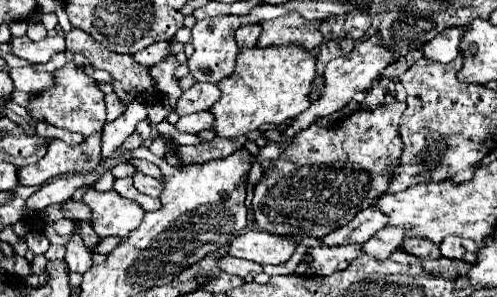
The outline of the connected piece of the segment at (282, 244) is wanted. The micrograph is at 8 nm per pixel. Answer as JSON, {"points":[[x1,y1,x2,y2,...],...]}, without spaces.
{"points":[[246,230,230,242,228,254,234,258,252,260,266,266,266,264,284,264,292,256,294,248,296,246,286,236]]}

